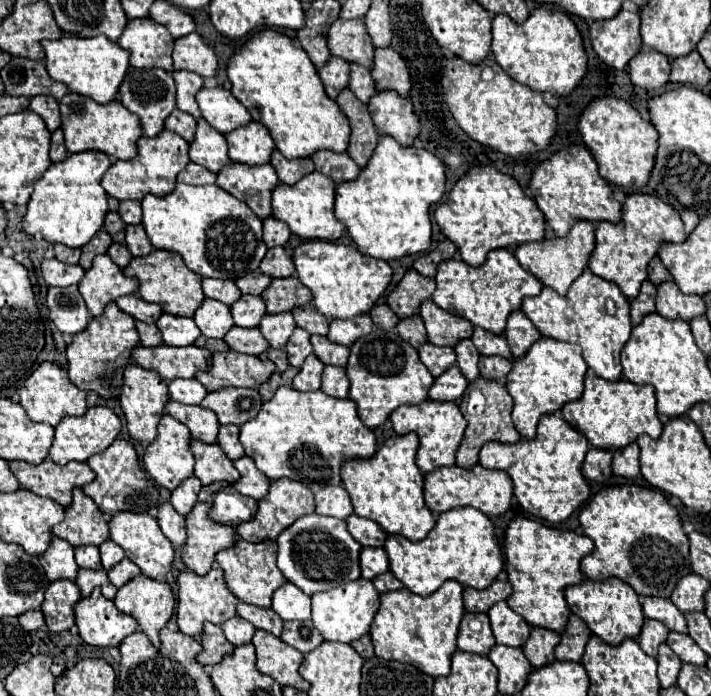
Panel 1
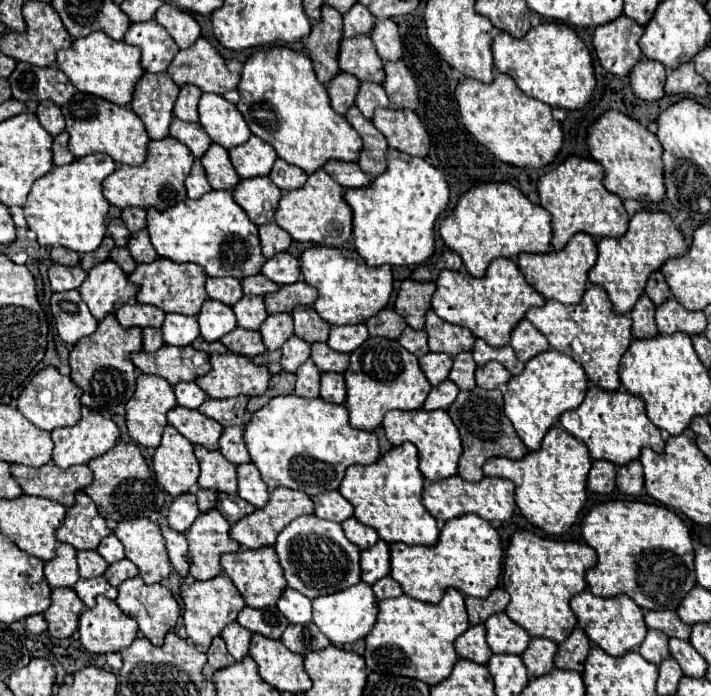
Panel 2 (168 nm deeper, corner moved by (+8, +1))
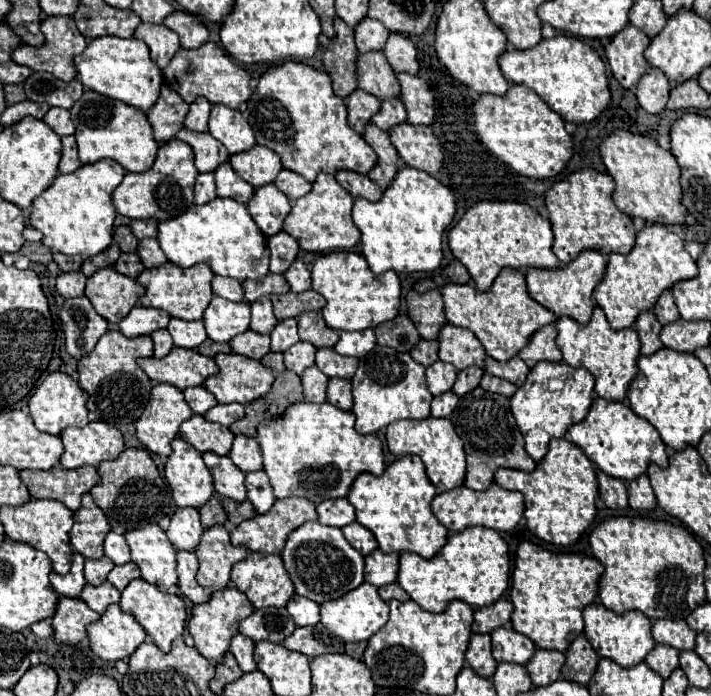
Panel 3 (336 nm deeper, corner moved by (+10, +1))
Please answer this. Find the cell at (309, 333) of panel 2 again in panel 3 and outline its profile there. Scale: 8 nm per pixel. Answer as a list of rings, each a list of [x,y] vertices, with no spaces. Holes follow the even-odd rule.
[[[308,311],[298,317],[298,335],[314,347],[334,347],[338,339],[338,333],[324,325],[324,319],[318,311]]]

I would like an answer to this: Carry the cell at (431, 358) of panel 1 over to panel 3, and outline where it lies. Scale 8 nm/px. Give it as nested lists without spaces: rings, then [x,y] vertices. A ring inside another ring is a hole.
[[[436,361],[430,367],[426,367],[426,381],[432,395],[442,395],[444,391],[452,389],[456,379],[456,367],[448,365],[444,361]]]

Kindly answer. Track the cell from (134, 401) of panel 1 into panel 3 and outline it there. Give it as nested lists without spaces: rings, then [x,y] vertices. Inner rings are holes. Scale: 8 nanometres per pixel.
[[[156,383],[142,417],[136,421],[138,441],[156,455],[170,455],[170,441],[176,437],[178,427],[192,415],[180,389],[168,383]]]

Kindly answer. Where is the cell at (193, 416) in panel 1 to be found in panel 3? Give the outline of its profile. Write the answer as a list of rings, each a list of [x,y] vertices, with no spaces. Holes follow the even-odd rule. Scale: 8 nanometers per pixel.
[[[192,415],[190,419],[186,419],[180,425],[178,435],[200,453],[212,451],[216,455],[226,455],[234,439],[234,433],[228,427],[220,423],[210,423],[202,415]]]

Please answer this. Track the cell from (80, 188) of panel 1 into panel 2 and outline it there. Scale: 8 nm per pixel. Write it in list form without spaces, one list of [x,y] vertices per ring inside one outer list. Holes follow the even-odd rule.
[[[92,153],[76,159],[70,165],[54,167],[50,173],[34,181],[24,217],[28,227],[38,235],[44,247],[66,247],[78,253],[90,253],[100,247],[106,235],[106,215],[110,203],[102,195],[102,181],[114,173],[116,163],[106,153]]]

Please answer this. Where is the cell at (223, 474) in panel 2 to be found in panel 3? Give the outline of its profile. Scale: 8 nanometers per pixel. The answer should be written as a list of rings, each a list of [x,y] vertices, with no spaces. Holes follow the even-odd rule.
[[[202,453],[202,459],[214,479],[214,491],[222,497],[230,497],[234,501],[246,499],[244,473],[232,465],[230,457],[220,457],[214,453]]]

